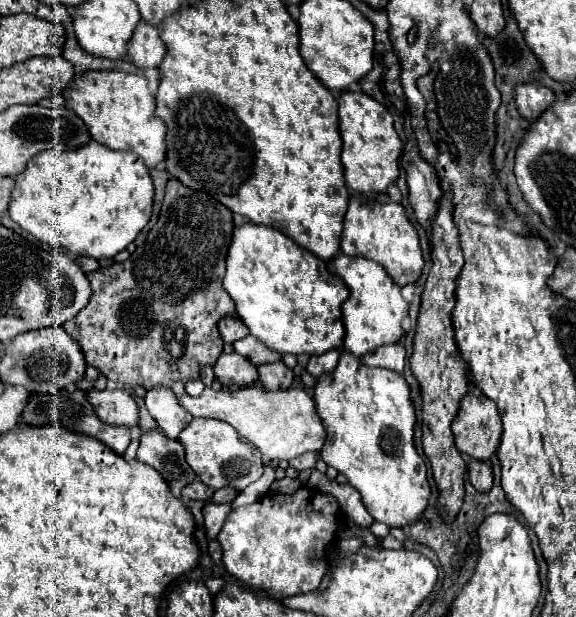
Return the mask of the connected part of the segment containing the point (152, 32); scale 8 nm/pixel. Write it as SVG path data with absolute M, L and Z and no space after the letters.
M139 24L139 28L135 30L135 40L131 42L131 52L127 54L139 70L159 68L167 54L167 44L161 40L157 28Z

